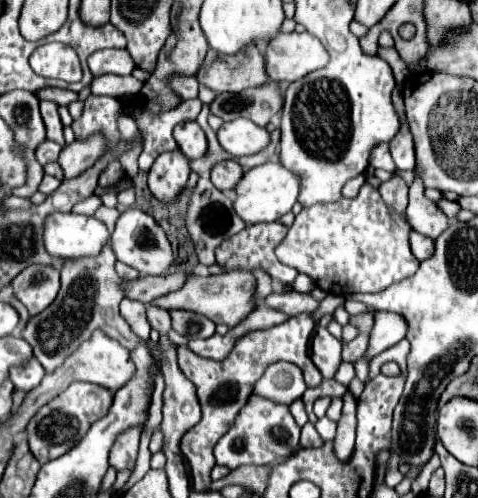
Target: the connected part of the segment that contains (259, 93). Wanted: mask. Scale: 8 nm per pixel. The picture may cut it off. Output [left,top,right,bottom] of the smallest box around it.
[210,84,282,126]

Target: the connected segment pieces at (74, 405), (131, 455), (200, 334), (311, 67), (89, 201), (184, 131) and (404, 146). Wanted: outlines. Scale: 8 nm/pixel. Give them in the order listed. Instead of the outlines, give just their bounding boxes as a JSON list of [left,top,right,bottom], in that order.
[[26,382,112,464],[110,426,140,470],[170,312,214,340],[266,32,328,80],[72,196,102,216],[174,122,208,160],[390,126,414,170]]

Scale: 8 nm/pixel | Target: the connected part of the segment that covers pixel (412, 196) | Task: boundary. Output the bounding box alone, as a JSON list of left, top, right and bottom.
[406,176,448,240]

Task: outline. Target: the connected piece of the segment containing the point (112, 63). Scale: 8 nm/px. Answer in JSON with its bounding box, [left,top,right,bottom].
[88,50,136,76]

